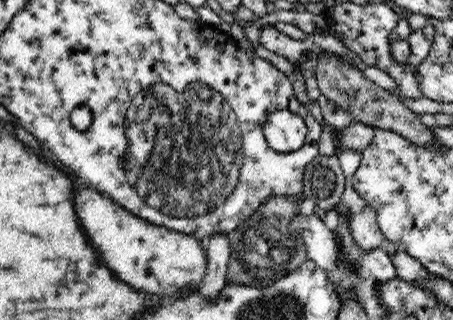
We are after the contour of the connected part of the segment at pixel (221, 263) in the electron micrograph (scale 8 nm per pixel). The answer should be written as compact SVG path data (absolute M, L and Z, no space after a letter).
M212 234L205 242L208 254L208 268L206 276L202 278L199 292L206 301L216 301L227 284L228 264L230 264L231 252L230 238L228 234Z

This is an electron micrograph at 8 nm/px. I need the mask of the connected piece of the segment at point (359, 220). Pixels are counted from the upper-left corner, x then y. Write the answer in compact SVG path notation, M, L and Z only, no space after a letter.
M366 205L358 214L349 214L349 229L352 239L362 252L378 249L385 236L377 223L375 210Z

